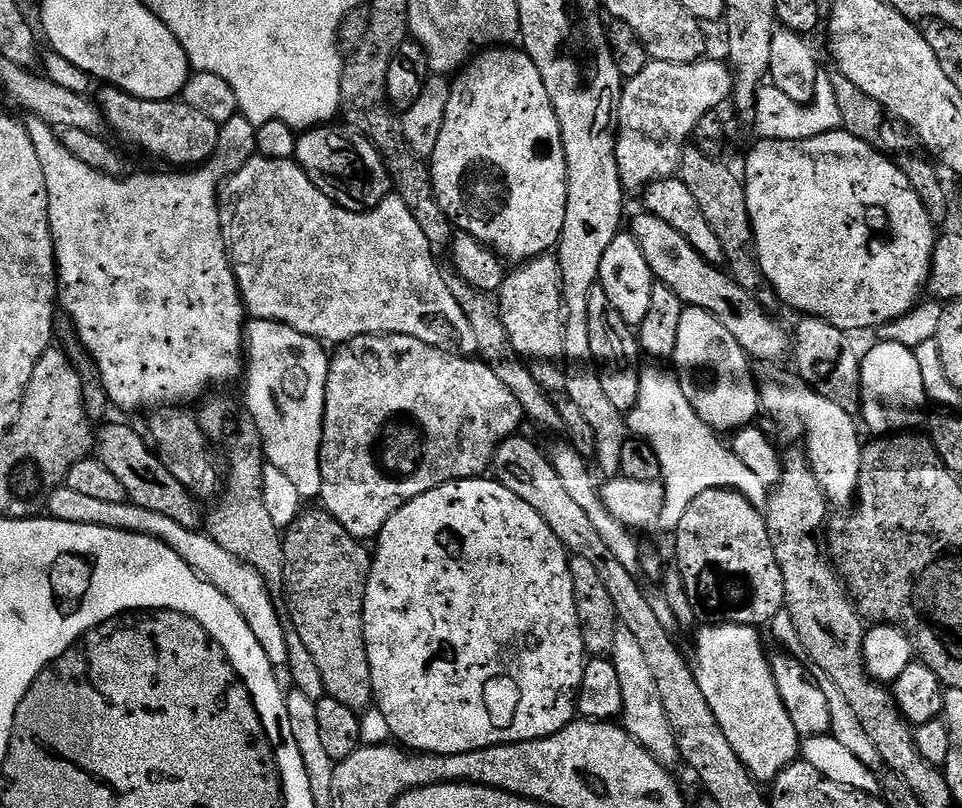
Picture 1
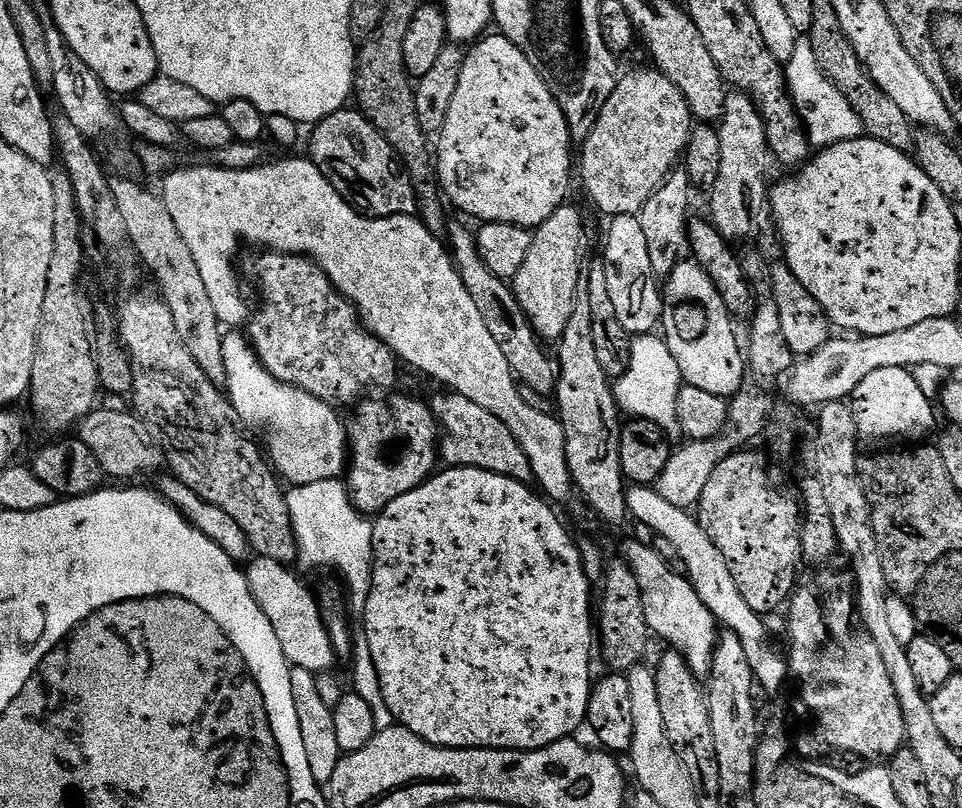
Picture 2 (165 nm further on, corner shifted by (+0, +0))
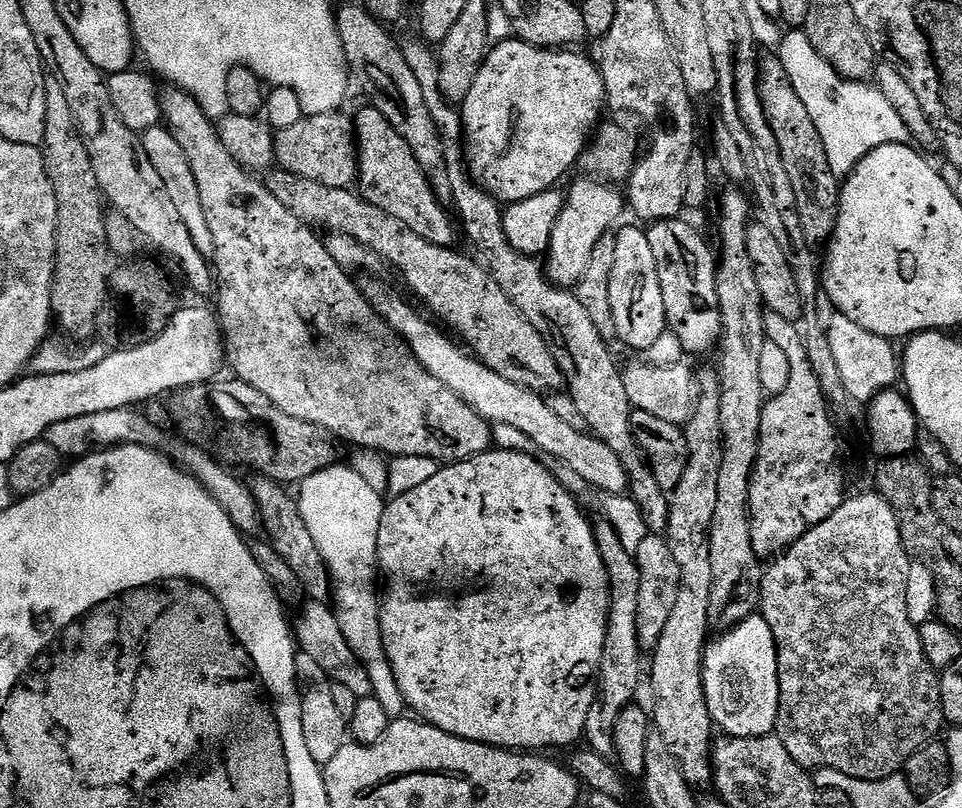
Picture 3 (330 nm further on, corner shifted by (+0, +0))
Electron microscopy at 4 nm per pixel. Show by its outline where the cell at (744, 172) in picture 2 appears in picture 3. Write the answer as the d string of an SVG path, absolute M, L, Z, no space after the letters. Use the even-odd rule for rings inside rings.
M728 186L720 196L720 248L718 244L718 267L716 269L716 289L718 308L722 314L723 332L720 334L720 409L722 410L722 430L724 431L724 453L722 470L718 470L718 502L714 505L714 522L710 526L710 618L709 625L716 630L729 630L741 624L747 616L753 615L760 607L760 580L764 576L761 557L757 556L750 538L750 478L758 458L760 445L760 423L766 403L766 393L762 386L761 351L764 339L764 313L762 294L758 294L758 278L754 278L754 262L750 262L750 249L746 246L748 226L754 216L754 204L749 193L740 186Z

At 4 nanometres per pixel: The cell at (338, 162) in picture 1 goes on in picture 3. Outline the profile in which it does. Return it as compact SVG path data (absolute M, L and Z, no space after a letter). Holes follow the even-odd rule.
M364 106L360 113L355 113L354 127L356 129L358 191L364 200L370 202L370 206L378 206L378 210L386 210L386 214L398 218L398 222L406 222L406 226L410 226L410 230L414 230L418 238L426 238L426 242L434 242L434 246L453 247L457 243L455 241L456 230L458 234L457 225L454 220L452 225L452 220L444 209L447 207L436 196L436 191L433 190L432 183L429 182L428 175L422 170L422 166L418 166L418 158L414 158L414 150L406 146L406 138L402 138L402 134L398 134L398 130L394 130L394 126L390 126L390 122L382 118L377 108L371 106Z

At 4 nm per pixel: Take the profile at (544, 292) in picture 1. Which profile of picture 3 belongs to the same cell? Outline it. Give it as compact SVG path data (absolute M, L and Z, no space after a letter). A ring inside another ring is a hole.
M579 179L573 182L572 189L567 189L562 214L558 214L558 222L554 222L554 234L550 234L550 246L546 253L549 280L567 290L575 289L582 274L586 274L586 266L590 266L590 254L598 238L609 232L612 223L626 212L626 196L619 187L602 180Z

